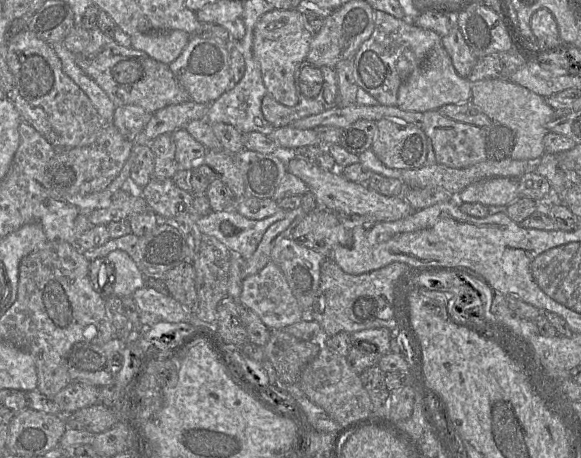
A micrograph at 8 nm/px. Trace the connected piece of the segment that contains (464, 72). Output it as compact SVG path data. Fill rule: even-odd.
M449 16L449 32L442 37L442 45L451 57L457 73L468 78L478 58L472 53L462 35L458 25L458 16Z

